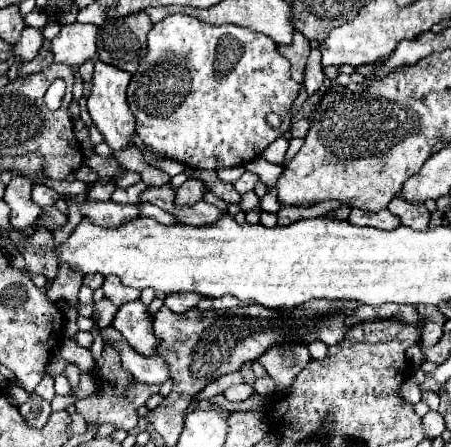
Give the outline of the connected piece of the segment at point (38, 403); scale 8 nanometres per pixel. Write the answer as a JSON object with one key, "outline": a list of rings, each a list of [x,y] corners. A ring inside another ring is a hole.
{"outline":[[[33,394],[29,402],[19,406],[19,414],[27,422],[27,426],[31,426],[31,428],[43,428],[47,424],[49,414],[51,414],[51,406],[49,406],[47,400],[43,400],[41,396]]]}

